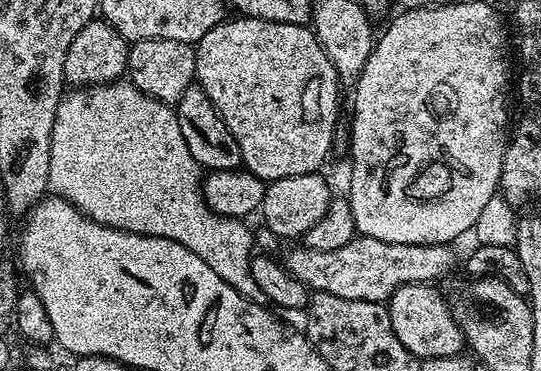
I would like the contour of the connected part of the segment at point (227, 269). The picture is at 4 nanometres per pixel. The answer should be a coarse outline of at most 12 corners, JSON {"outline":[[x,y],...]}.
{"outline":[[129,81],[70,89],[49,190],[180,241],[228,285],[253,233],[202,196],[177,110]]}

